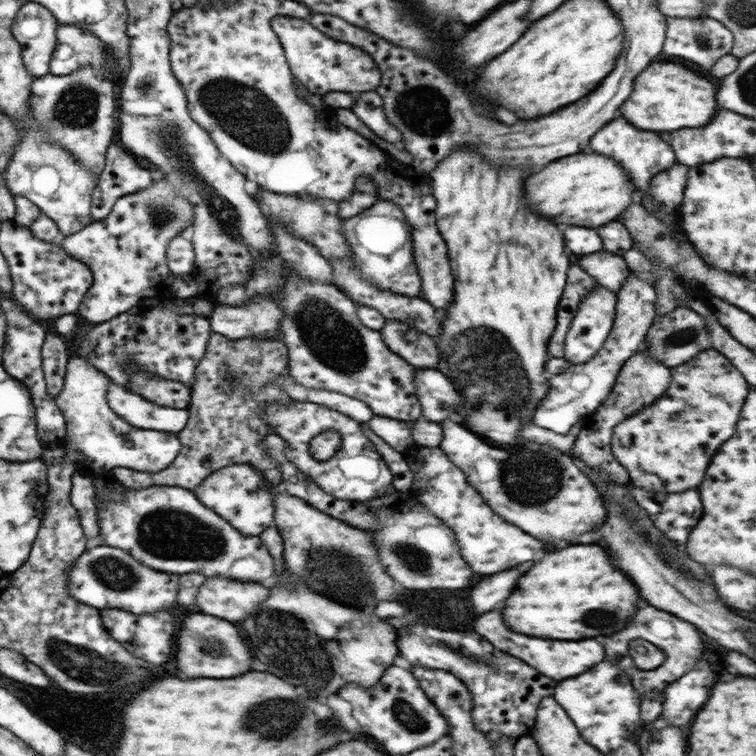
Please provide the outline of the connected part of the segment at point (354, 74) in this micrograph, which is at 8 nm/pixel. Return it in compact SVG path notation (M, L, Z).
M287 16L273 18L272 28L277 34L293 76L312 94L328 92L362 93L375 91L381 81L381 72L375 60L356 46L340 42L318 32L307 19Z

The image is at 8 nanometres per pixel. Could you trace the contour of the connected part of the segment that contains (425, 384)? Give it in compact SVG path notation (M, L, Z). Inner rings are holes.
M418 368L414 374L422 414L430 421L441 424L456 418L456 410L464 405L454 384L438 369Z

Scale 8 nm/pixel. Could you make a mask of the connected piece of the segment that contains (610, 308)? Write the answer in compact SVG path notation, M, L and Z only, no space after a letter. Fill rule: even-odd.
M596 283L592 293L588 292L586 297L578 303L578 309L576 309L570 329L566 333L563 357L572 365L584 364L590 358L594 358L614 326L614 316L616 316L616 293L600 283Z

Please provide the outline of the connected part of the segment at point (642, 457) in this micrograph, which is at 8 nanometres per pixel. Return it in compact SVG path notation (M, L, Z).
M712 348L696 354L688 362L672 367L670 371L672 382L660 399L614 426L611 451L628 471L630 484L648 491L676 493L702 485L710 460L717 454L718 448L737 431L740 412L752 386L726 356Z

